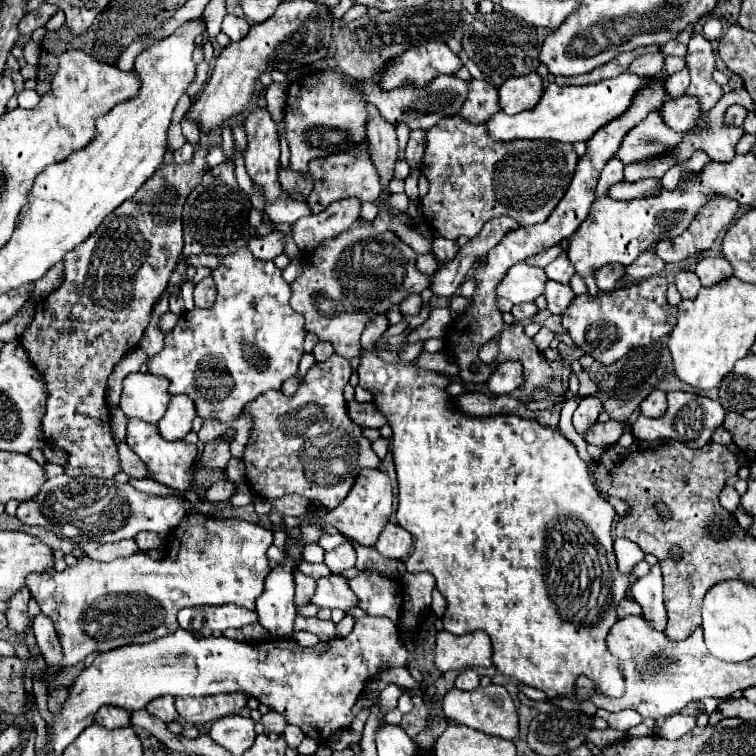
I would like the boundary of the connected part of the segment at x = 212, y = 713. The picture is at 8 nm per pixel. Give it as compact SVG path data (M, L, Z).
M218 694L208 698L176 698L176 710L188 724L206 724L218 718L240 714L246 706L246 694Z

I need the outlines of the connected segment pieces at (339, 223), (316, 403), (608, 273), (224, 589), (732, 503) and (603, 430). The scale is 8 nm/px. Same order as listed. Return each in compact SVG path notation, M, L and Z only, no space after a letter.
M356 198L332 202L324 212L300 218L292 224L292 236L302 252L312 252L324 238L334 238L352 228L360 220L360 206Z
M332 354L324 362L316 362L308 374L306 380L300 384L298 392L294 396L284 396L280 390L270 390L256 398L256 402L248 404L242 410L242 416L252 418L252 430L248 444L244 448L242 462L246 466L246 478L250 488L264 496L264 498L280 498L286 494L300 494L308 500L316 500L322 506L336 508L346 494L350 492L358 472L362 468L378 468L380 458L372 452L370 440L362 436L362 428L356 426L346 412L342 390L348 384L352 374L350 362L346 358L340 358L338 354Z
M606 264L606 266L600 266L600 270L596 270L596 286L602 292L612 292L616 288L618 276L622 276L622 274L624 274L622 264Z
M188 514L178 524L178 528L166 538L170 548L166 548L164 560L152 560L146 552L136 552L128 558L118 558L114 562L96 562L90 556L80 556L76 566L68 566L62 572L50 570L46 574L30 574L28 576L28 590L38 600L40 610L54 620L62 654L64 658L56 666L48 666L42 672L42 680L52 684L56 674L66 668L74 666L84 660L92 652L106 652L126 644L146 644L156 638L174 634L178 630L176 614L188 606L222 606L222 604L236 604L244 608L254 608L256 598L262 594L264 578L270 572L266 550L272 544L272 530L250 524L238 518L222 520L212 516L194 516Z
M726 486L726 488L720 492L720 504L722 504L726 510L734 512L734 510L740 506L740 494L738 494L732 486Z
M608 420L608 422L596 422L594 426L590 426L588 434L586 434L586 442L588 444L596 444L600 448L606 448L608 444L618 442L620 434L622 434L622 426L616 420Z

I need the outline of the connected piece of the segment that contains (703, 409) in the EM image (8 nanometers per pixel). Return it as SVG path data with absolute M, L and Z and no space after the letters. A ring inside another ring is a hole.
M668 392L668 410L660 418L648 418L638 416L632 424L632 434L640 440L658 440L658 438L672 438L678 440L690 448L700 448L710 442L710 436L718 426L722 426L726 416L726 410L720 406L720 402L710 400L702 394L694 392Z

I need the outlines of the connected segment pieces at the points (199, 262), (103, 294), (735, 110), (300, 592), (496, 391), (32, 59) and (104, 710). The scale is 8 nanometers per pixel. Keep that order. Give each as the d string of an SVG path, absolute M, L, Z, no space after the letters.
M198 254L198 256L190 256L190 258L186 258L186 262L190 264L190 266L206 266L206 268L210 268L210 270L214 270L216 266L218 266L218 262L220 262L220 258L218 256L214 256L214 254Z
M196 146L194 160L184 166L160 166L156 174L128 200L118 206L76 250L64 256L64 282L54 290L34 314L32 324L20 336L24 350L48 386L46 414L42 418L44 440L68 452L66 474L114 478L120 472L116 444L110 432L110 410L106 404L106 380L120 358L138 346L156 300L168 286L170 274L182 254L182 206L206 172L206 150Z
M730 106L726 110L726 114L724 114L724 122L726 124L732 124L732 126L742 126L746 114L748 114L746 108L742 108L742 106Z
M296 570L296 606L304 606L304 604L310 604L312 600L312 594L316 590L316 582L314 578L302 574L300 570Z
M502 362L488 380L488 388L494 396L512 394L522 384L522 366L520 362Z
M34 40L26 42L26 44L24 44L24 60L26 60L28 64L36 66L36 64L38 64L38 58L40 58L40 44L34 42Z
M102 706L96 712L96 724L104 728L124 728L130 726L130 714L126 710L120 710L116 706Z

